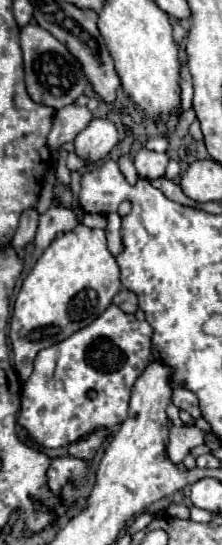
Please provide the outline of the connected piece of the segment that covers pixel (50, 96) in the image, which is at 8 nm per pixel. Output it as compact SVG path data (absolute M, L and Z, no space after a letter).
M26 24L20 30L20 46L24 52L24 82L30 98L38 104L60 110L62 106L72 104L86 88L86 78L78 60L68 52L68 48L58 42L50 32L38 28L38 24Z

